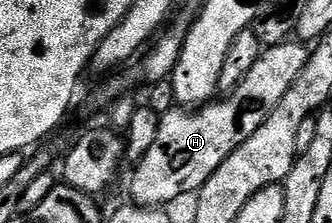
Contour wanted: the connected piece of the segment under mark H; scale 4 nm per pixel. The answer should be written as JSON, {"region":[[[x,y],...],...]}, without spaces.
{"region":[[[296,39],[284,41],[281,45],[262,48],[255,65],[247,71],[245,78],[234,89],[228,90],[222,101],[214,99],[200,107],[175,107],[169,113],[162,114],[155,142],[151,143],[143,159],[136,162],[134,169],[137,170],[129,181],[129,193],[133,196],[130,198],[139,205],[165,207],[168,206],[168,201],[175,200],[177,196],[196,194],[197,190],[203,187],[203,183],[211,179],[219,163],[223,163],[223,159],[227,159],[231,151],[247,143],[247,139],[251,139],[251,135],[255,135],[255,131],[259,131],[259,127],[267,123],[267,115],[275,111],[275,107],[279,105],[279,99],[283,99],[283,95],[291,91],[291,83],[299,79],[299,71],[303,71],[309,54],[310,50]]]}

